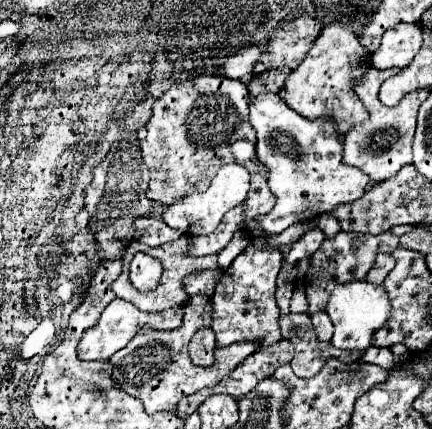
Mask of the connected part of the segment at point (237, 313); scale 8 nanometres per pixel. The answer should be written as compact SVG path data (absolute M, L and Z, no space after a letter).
M316 220L296 222L276 236L256 236L224 270L212 296L212 330L216 334L216 346L228 346L240 340L256 340L256 336L264 336L264 344L260 346L270 346L282 340L278 326L280 314L274 300L276 276L282 268L282 248L294 244L306 230L312 228L316 228Z

